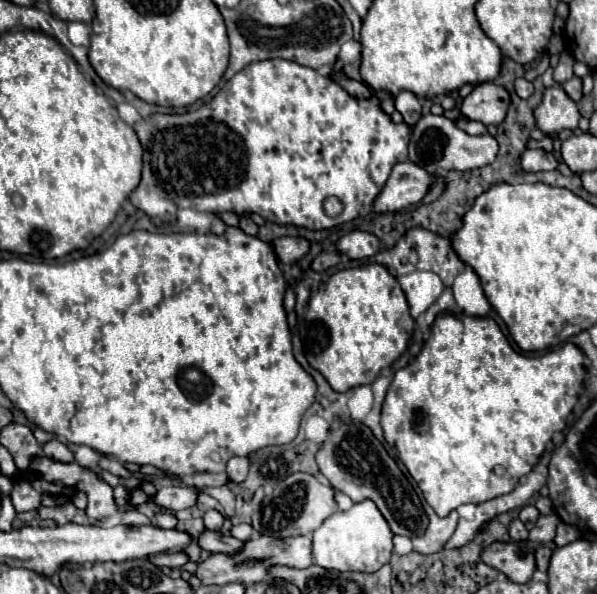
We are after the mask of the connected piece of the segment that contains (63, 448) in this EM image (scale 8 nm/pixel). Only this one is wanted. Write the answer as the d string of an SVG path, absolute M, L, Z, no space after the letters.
M51 440L47 444L43 444L43 454L51 460L57 460L57 462L73 462L75 460L75 454L69 450L67 444L63 444L61 440Z

